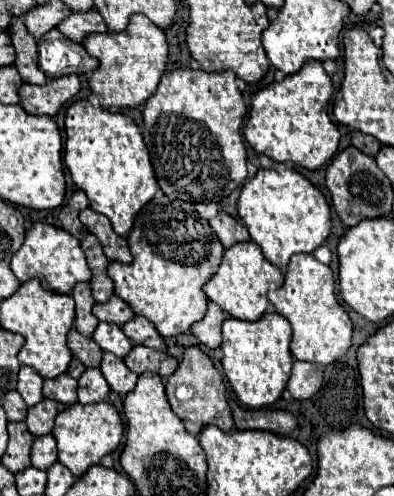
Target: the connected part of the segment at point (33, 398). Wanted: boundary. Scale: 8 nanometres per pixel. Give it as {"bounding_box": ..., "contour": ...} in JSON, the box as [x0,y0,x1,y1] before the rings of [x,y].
{"bounding_box":[18,366,44,406],"contour":[[[22,366],[18,374],[18,392],[26,400],[28,406],[36,406],[44,396],[42,396],[42,384],[44,378],[30,366]]]}

